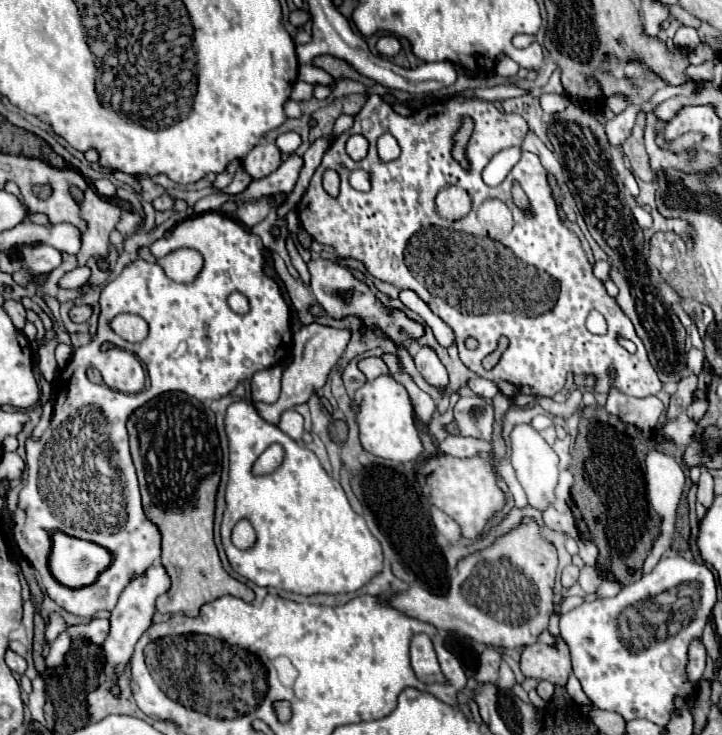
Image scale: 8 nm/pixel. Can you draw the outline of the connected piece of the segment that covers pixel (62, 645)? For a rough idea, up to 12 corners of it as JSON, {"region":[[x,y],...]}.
{"region":[[67,632],[51,643],[45,659],[47,667],[59,667],[69,651],[71,638]]}

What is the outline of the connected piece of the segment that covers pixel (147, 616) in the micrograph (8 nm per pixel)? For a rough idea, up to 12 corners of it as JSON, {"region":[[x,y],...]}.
{"region":[[163,565],[131,581],[109,617],[103,671],[119,677],[169,589]]}

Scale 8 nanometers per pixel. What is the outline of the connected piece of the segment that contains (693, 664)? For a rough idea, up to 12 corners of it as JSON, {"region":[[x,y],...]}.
{"region":[[693,641],[689,649],[687,677],[699,683],[705,669],[705,645]]}

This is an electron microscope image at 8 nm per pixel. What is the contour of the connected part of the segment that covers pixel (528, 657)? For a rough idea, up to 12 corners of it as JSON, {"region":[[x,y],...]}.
{"region":[[535,643],[521,653],[525,677],[565,685],[571,673],[567,645]]}

